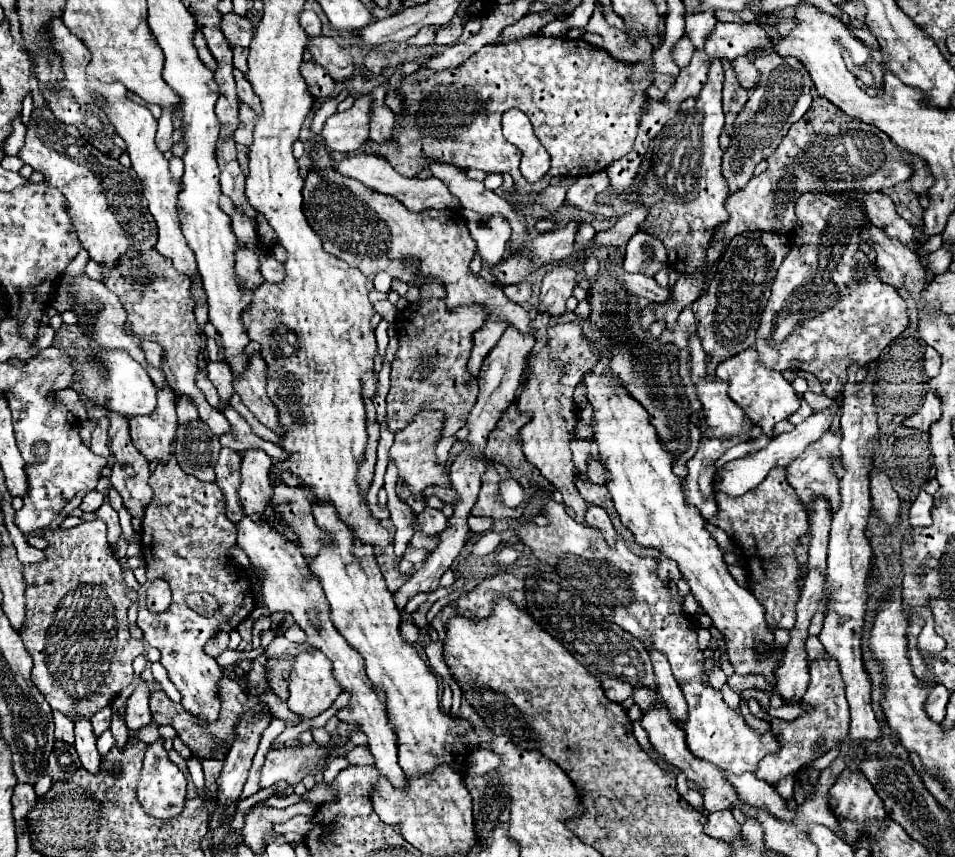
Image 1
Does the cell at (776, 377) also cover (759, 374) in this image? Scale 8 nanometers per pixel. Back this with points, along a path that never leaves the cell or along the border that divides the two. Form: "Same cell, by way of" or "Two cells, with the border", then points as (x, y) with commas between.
Same cell, by way of (768, 380)

